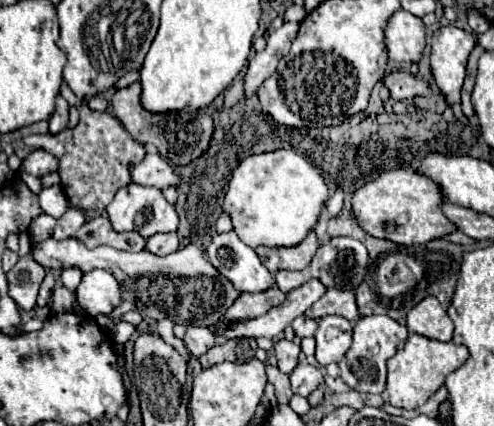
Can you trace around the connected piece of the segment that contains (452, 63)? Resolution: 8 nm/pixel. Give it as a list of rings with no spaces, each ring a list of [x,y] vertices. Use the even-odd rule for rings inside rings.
[[[444,25],[432,35],[430,51],[430,69],[432,77],[446,99],[446,105],[452,107],[460,103],[460,89],[466,77],[466,61],[470,51],[476,45],[474,33],[468,33],[454,25]]]

